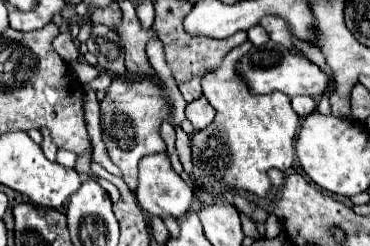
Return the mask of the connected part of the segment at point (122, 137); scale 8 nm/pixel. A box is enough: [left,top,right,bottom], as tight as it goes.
[101,78,171,190]

